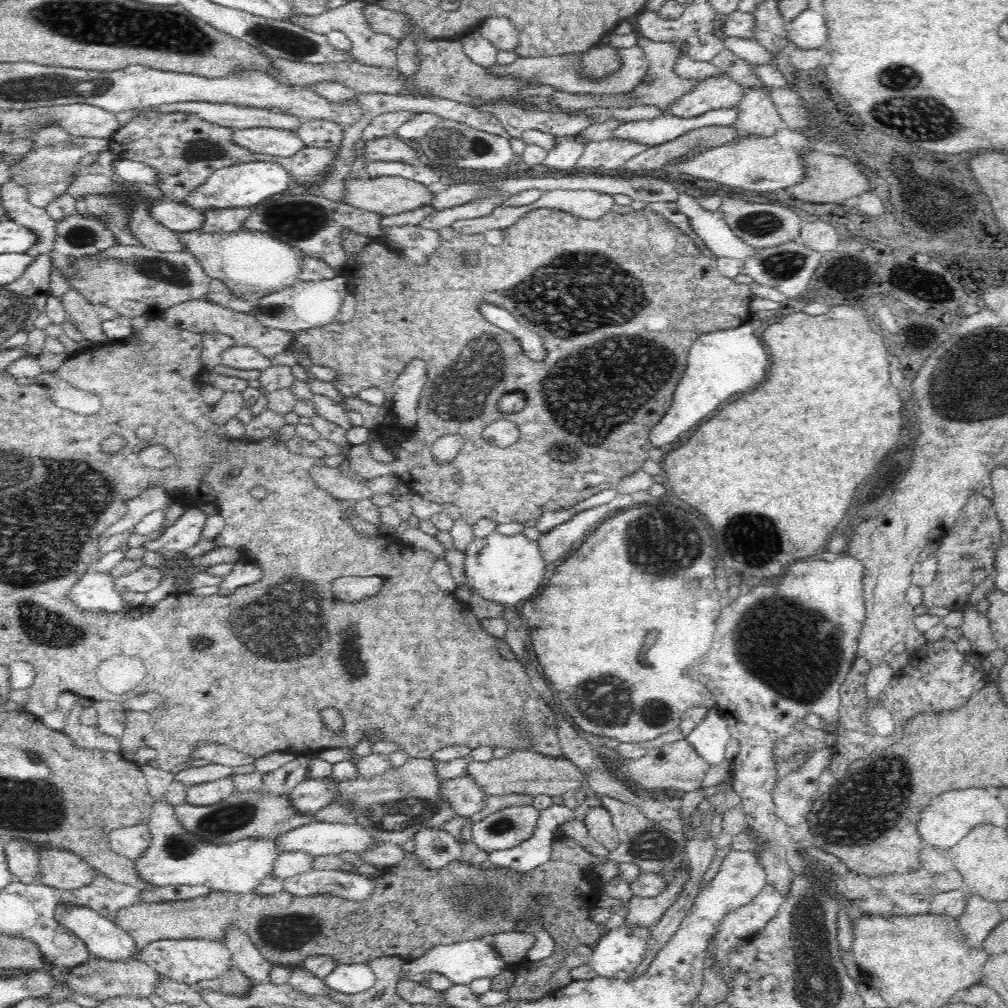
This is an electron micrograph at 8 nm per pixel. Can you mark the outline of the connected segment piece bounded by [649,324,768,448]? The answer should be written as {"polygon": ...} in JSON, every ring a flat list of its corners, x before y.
{"polygon":[[750,324,704,334,688,351,687,367,675,388,672,406,650,432,650,442,656,448,674,442,682,432,702,422,722,402,726,402,734,394,734,390,744,392,752,386,758,386,766,376,768,354,760,340,754,336]]}

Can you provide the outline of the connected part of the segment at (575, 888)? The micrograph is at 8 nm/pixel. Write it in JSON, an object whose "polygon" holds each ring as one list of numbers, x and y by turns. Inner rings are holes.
{"polygon":[[558,835,555,837,552,843,552,852,551,857,548,859,548,862,533,868,534,870,530,870,530,872,526,872,526,874,515,874,512,870,507,870,506,867,494,867,492,870,485,870,483,866,478,867,478,865,470,865,468,863,464,863,460,860,452,861,450,864,439,868,440,870,429,870,426,867,422,867,420,863,418,863,418,855,410,850,407,855,395,865,390,867,381,868,381,871,384,874,378,876,378,878,373,878,372,883,374,883,374,892,363,901,354,901,344,899,338,895,334,895,332,893,324,893,317,894,316,896,305,896,299,897,294,896,290,892,286,892,282,890,282,892,274,893,271,895,261,895,258,893,250,892,250,893,224,893,224,892,212,892,210,894,206,894,206,896,200,896,198,898,194,898,192,900,183,900,183,901,172,901,172,902,140,902,137,905,132,905,123,909,120,909,115,914,115,919,113,920,122,930,125,930,131,937,133,942,135,942,135,952,140,957,144,946,148,946,152,944,153,941,164,940,164,939,195,939,195,938,203,938,211,941,222,941,225,940,225,930,230,925,238,925,240,929,244,930,244,933,248,934,250,937,250,941,256,945,256,948,262,953,262,956,269,960,273,964,285,965,295,968,298,963,305,962,306,958,309,956,316,955,326,955,330,957,334,957,338,964,367,964,372,962,374,958,380,958,380,956,397,956,401,957,403,960,416,960,419,956,422,956,424,953,427,953,432,947,438,946,439,944,452,944,457,942,464,942,464,940,474,940,476,938,487,938,491,937,495,934,500,934,500,932,510,932,516,930,526,929,526,920,534,914,535,912,543,912,540,913,540,922,542,923,542,928,548,932,548,934,553,938,555,942,555,949,553,953,542,960,542,976,536,976,536,968,530,968,530,980,526,980,526,984,524,984,524,992,528,992,528,990,532,990,532,988,536,988,536,996,522,996,522,986,516,986,514,984,514,988,507,988,507,993,510,994,510,999,512,1000,536,1000,536,998,542,998,542,996,546,996,546,994,552,991,551,986,549,985,549,980,552,973,555,973,556,970,562,968,562,965,565,963,565,958,573,948,576,946,583,944,584,946,590,946,594,948,600,940,600,938,605,933,604,923,598,923,597,921,592,921,590,918,590,914,592,914,592,909,597,906,600,889,599,886,602,884,598,878,595,877,595,873,593,869,598,866,598,864,602,864,606,862,606,857,600,857,599,855,594,856,590,854,580,843,572,837,568,837,568,835],[354,912,359,912,359,914,365,914,367,916,367,921,363,923,356,923,350,918,350,914,354,914]]}

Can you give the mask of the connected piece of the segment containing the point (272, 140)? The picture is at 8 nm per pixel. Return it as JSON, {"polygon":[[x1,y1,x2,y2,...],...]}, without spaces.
{"polygon":[[272,127,233,129,233,141,252,152,272,157,289,157,305,147,295,132]]}

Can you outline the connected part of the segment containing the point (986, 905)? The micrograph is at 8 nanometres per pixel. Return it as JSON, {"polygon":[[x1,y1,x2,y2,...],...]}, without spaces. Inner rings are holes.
{"polygon":[[972,894,957,921,968,945,980,948,994,927,1003,921,1003,918,997,902]]}

